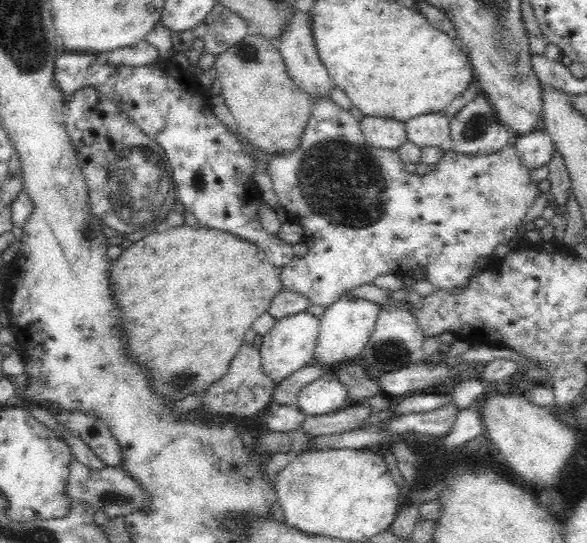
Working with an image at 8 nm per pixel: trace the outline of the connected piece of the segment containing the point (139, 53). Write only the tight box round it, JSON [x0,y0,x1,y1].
[106,39,159,66]

